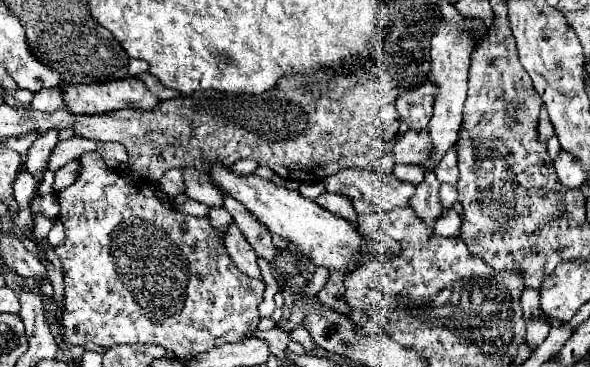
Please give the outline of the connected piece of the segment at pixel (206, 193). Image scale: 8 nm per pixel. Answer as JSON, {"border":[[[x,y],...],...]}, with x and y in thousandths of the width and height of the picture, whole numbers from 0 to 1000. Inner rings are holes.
{"border":[[[325,452],[308,458],[308,485],[312,485],[312,507],[315,507],[315,534],[342,550],[356,567],[376,567],[380,561],[380,540],[373,534],[373,518],[359,501],[356,480],[349,469],[339,469]]]}

